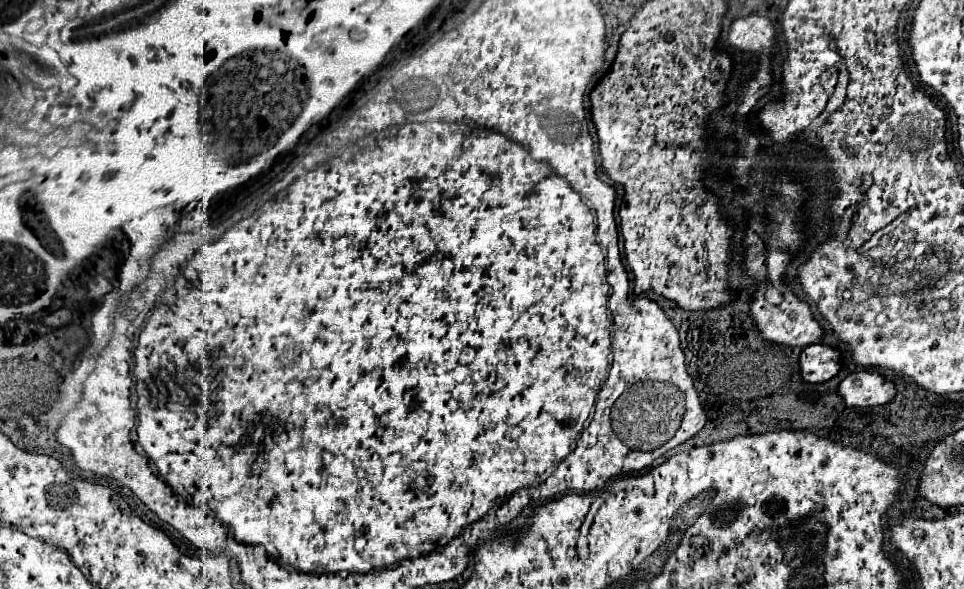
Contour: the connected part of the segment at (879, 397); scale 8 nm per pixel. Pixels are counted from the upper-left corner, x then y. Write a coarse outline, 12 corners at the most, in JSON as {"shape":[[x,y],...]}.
{"shape":[[861,370],[839,382],[847,408],[879,406],[895,396],[893,382]]}

